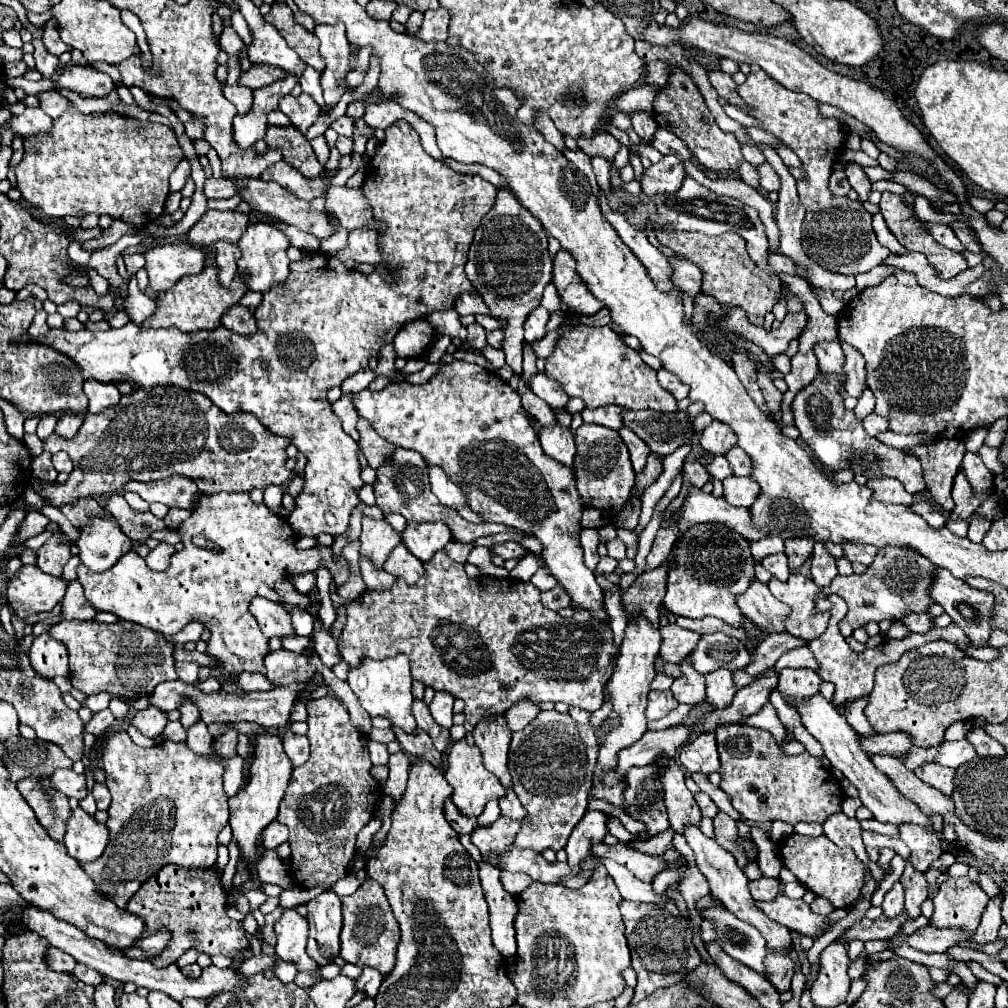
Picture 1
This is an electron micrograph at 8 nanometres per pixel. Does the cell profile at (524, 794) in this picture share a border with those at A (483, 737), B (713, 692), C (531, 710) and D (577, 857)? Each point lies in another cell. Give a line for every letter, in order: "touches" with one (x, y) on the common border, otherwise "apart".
A: touches (507, 762)
B: apart
C: touches (528, 723)
D: touches (574, 827)

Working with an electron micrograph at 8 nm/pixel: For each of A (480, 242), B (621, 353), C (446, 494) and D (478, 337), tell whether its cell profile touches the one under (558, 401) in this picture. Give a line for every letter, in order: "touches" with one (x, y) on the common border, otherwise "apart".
A: touches (540, 397)
B: touches (558, 383)
C: apart
D: apart

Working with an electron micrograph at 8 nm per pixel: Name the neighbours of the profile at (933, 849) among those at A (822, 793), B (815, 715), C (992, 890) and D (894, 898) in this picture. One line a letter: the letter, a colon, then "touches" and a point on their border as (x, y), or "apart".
A: apart
B: touches (928, 831)
C: apart
D: apart

